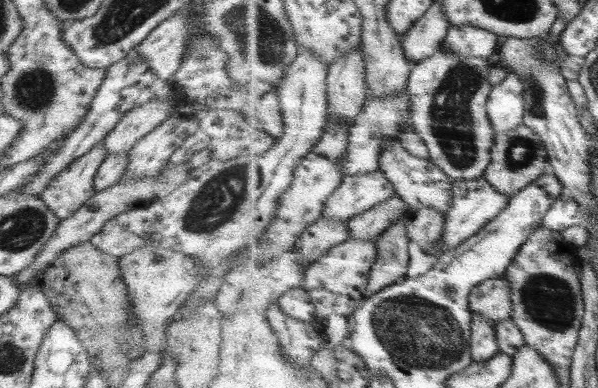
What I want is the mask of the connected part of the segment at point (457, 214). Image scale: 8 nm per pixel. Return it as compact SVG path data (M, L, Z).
M485 176L471 181L466 179L457 181L454 184L454 193L453 207L446 217L446 230L440 243L443 253L460 247L469 238L476 236L487 223L492 222L503 210L506 210L513 199L513 196L507 196L493 187L493 184Z

